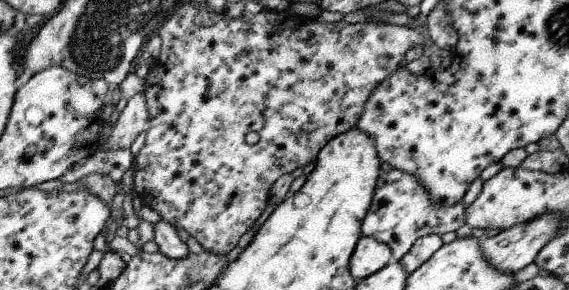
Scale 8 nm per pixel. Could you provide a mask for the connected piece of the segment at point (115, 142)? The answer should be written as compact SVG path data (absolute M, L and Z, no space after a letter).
M144 91L127 100L127 104L116 122L111 126L108 149L128 150L136 137L149 127L149 110L146 106Z

